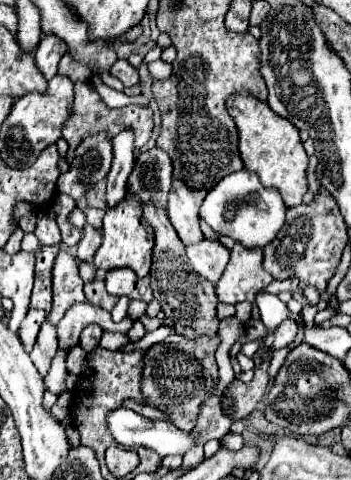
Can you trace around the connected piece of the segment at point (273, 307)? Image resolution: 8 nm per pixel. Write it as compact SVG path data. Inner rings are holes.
M258 293L256 295L256 303L258 303L258 309L260 309L260 317L262 317L262 323L264 327L270 332L263 342L263 345L267 348L271 348L274 340L273 331L278 327L280 321L284 321L286 317L298 321L298 315L292 315L288 313L286 309L286 303L282 303L276 295L270 295L270 293Z

